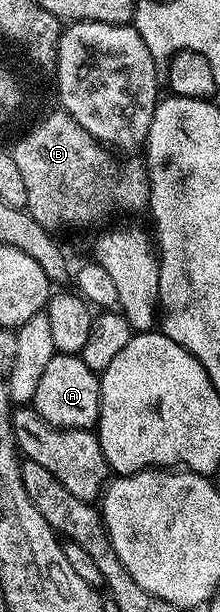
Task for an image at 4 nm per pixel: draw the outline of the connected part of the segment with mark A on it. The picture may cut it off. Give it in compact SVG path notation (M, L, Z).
M55 352L52 363L44 370L44 375L36 387L32 407L39 417L58 429L93 430L98 423L98 412L102 402L102 386L99 374L82 362L81 356L72 353Z

